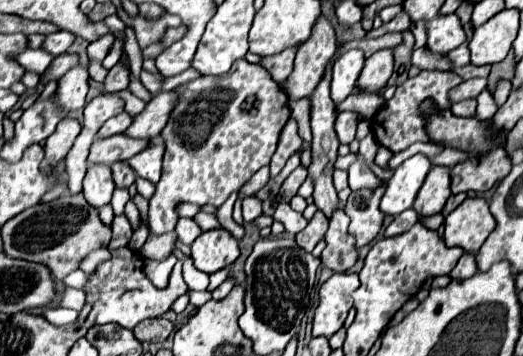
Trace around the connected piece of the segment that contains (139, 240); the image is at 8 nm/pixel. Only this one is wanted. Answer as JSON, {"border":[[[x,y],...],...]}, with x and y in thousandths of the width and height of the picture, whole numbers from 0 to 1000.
{"border":[[[270,615],[270,635],[254,652],[250,674],[245,694],[254,705],[266,705],[266,699],[275,688],[285,660],[285,643]]]}

